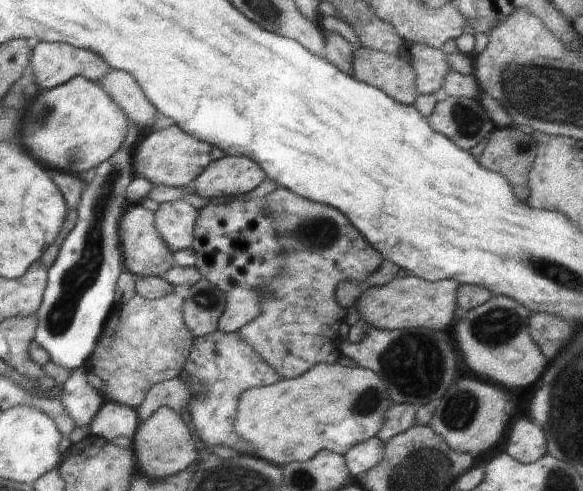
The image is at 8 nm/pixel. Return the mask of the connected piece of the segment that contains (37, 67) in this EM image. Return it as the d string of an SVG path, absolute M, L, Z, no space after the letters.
M39 42L32 50L29 72L35 75L40 83L40 89L49 90L70 81L76 76L82 76L90 81L99 83L110 71L110 67L100 59L100 55L60 42Z

